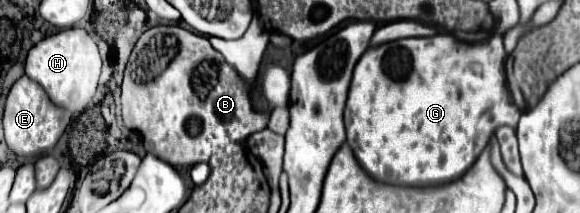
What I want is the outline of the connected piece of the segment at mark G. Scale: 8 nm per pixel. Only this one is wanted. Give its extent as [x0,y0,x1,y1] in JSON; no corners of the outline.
[344,33,522,187]

